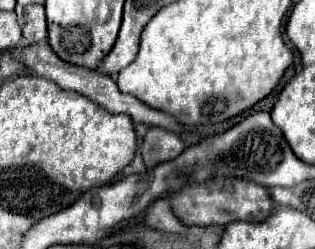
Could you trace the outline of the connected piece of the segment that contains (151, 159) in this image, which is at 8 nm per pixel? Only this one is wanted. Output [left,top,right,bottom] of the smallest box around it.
[140,128,184,168]

